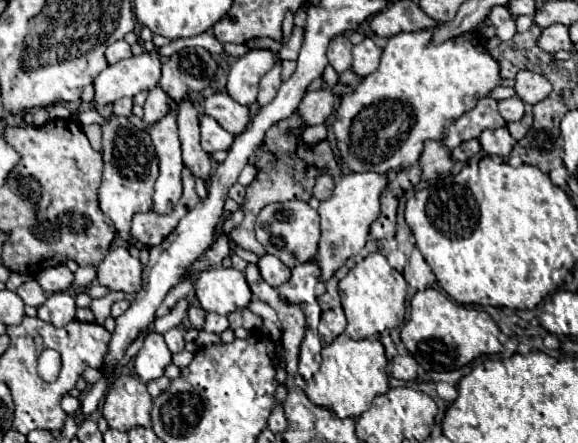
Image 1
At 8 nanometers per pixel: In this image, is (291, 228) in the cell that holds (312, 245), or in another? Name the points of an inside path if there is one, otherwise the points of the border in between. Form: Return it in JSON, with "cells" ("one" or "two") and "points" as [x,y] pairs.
{"cells":"one","points":[[298,236]]}

